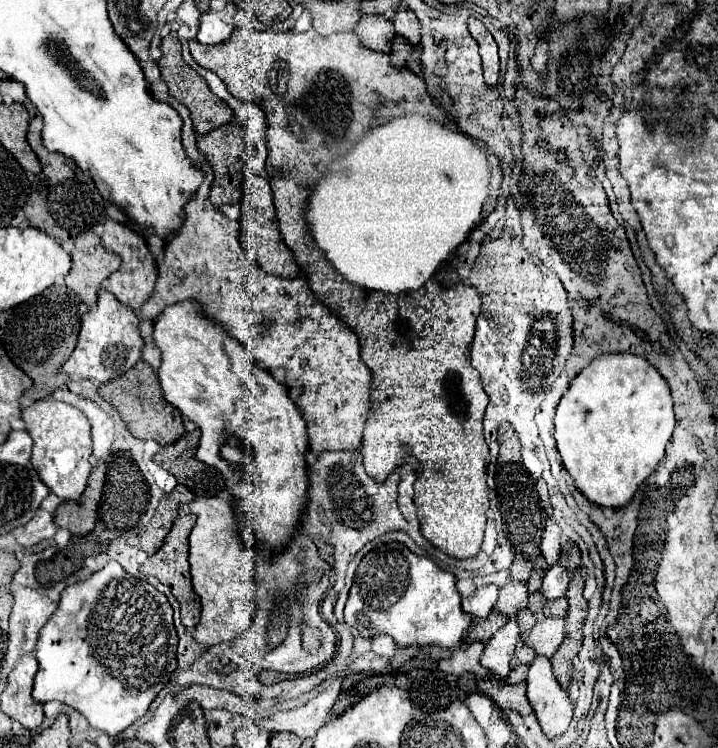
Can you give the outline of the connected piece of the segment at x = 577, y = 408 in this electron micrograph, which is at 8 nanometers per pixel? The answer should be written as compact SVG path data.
M606 353L592 359L570 383L566 395L556 407L554 417L558 453L576 487L600 507L624 507L634 497L640 483L664 457L666 443L670 441L676 425L672 407L670 385L644 357L634 353Z

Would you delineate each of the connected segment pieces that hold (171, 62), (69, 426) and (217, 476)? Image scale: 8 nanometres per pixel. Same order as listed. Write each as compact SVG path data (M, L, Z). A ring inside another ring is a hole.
M168 33L168 35L162 39L160 49L162 49L162 59L158 61L158 67L160 67L162 79L168 83L168 93L188 107L196 133L198 133L198 135L206 135L206 133L210 133L212 129L218 129L218 127L230 123L230 119L232 119L232 109L230 109L224 101L220 101L218 97L214 97L212 91L208 89L206 81L204 81L194 69L190 69L188 63L182 59L182 55L180 55L180 41L178 41L176 33Z
M40 399L30 407L22 409L22 419L26 423L26 431L34 441L32 465L38 471L40 479L60 499L64 501L80 499L82 491L86 489L88 475L92 471L90 465L92 437L90 437L90 421L86 419L86 415L68 403L56 399Z
M200 431L184 433L176 443L162 447L154 461L172 473L178 483L186 485L198 497L216 497L226 485L218 469L196 459Z

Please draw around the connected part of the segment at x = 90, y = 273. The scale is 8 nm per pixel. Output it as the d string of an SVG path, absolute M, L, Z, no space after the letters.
M94 231L82 233L70 255L72 269L66 275L66 287L92 305L98 299L96 293L102 283L120 267L120 257L106 251Z

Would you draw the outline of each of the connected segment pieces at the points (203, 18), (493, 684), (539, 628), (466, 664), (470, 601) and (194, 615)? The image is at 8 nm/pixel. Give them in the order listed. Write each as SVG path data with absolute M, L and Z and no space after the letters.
M228 3L222 11L206 11L200 15L200 29L198 29L198 41L204 45L218 45L230 39L234 29L234 17L236 5Z
M480 679L478 691L488 695L504 711L518 711L524 717L532 713L532 705L526 697L526 681L508 685L502 679Z
M540 617L540 621L528 631L528 635L522 635L522 643L528 645L530 649L534 649L538 655L546 655L552 657L552 653L560 647L560 643L564 641L564 617Z
M474 641L474 643L462 643L460 647L456 647L452 651L450 659L442 659L438 661L438 667L446 673L454 673L454 675L462 675L466 671L476 673L480 677L488 675L488 669L480 665L480 655L482 655L484 643L482 641Z
M484 585L478 587L472 595L462 599L462 609L476 617L488 617L494 609L494 603L498 599L498 587L496 585Z
M186 515L186 517L178 517L174 521L174 527L170 529L170 533L166 535L164 539L164 545L152 555L152 559L146 561L146 573L154 575L158 581L162 581L164 585L170 587L172 595L176 597L176 601L180 603L180 611L182 611L182 623L184 627L194 627L200 619L200 599L198 595L194 593L192 589L192 583L190 583L190 567L188 567L188 535L192 531L196 523L196 517L194 515Z

